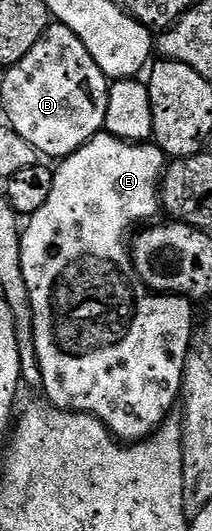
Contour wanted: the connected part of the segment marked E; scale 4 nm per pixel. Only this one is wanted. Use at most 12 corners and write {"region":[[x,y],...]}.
{"region":[[102,133],[21,232],[44,398],[148,439],[193,307],[135,281],[167,156]]}

